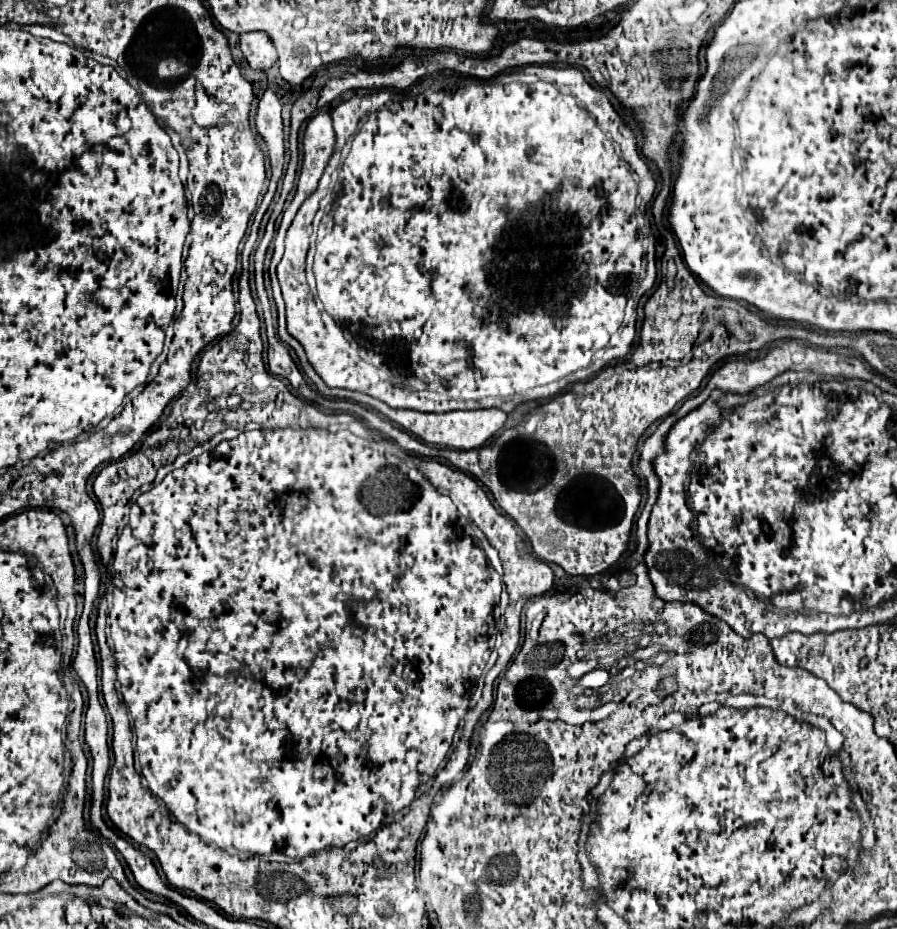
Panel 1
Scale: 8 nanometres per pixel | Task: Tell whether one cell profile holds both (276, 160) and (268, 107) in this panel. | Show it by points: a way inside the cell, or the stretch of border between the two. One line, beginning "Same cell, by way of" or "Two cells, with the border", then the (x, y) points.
Same cell, by way of (273, 131)

